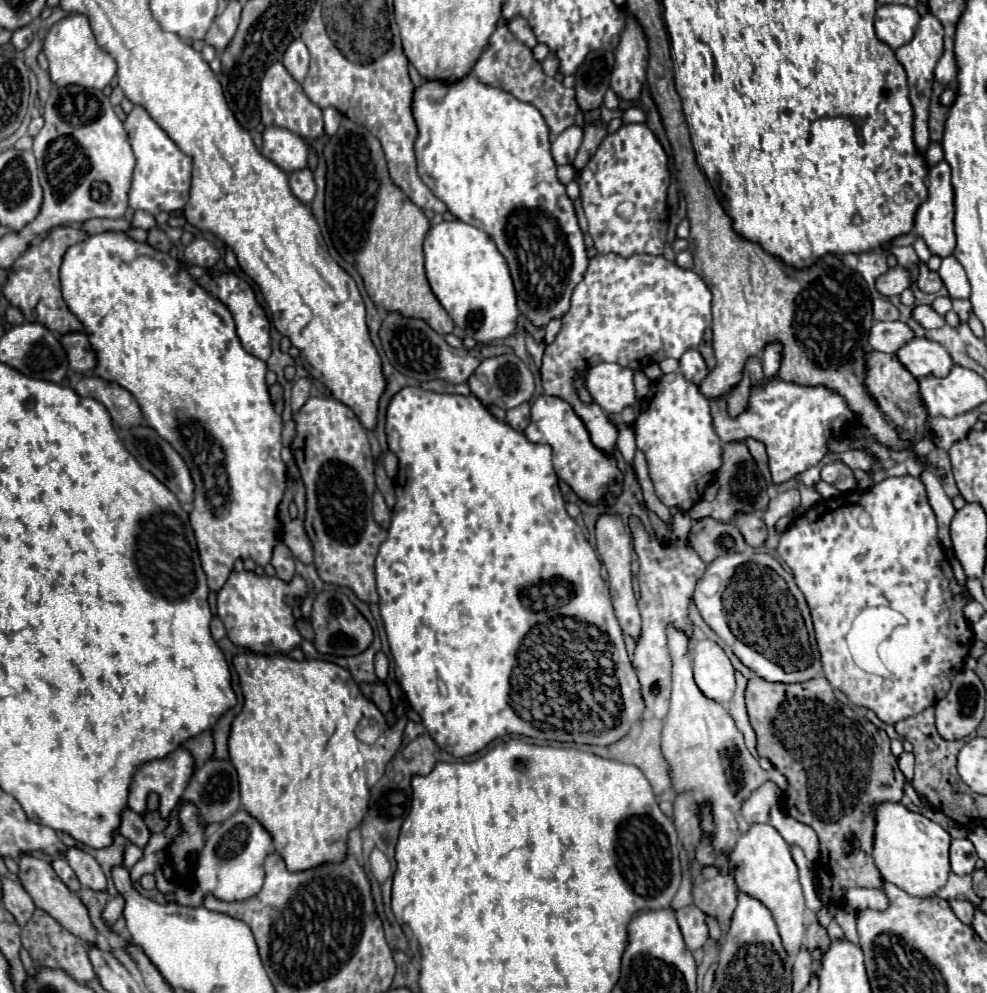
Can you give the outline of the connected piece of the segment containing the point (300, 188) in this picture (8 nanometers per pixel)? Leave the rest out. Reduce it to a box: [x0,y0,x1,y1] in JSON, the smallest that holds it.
[289,169,315,203]

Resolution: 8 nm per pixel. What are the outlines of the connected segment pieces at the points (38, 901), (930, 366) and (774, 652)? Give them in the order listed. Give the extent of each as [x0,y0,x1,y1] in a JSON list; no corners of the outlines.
[[19,855,97,945],[895,337,953,377],[695,553,823,683]]

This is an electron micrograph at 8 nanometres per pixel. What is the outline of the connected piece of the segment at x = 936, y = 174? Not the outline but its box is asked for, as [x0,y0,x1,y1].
[913,161,955,257]

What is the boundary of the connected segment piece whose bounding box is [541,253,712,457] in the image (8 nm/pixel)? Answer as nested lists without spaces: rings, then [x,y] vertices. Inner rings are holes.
[[[617,253],[595,255],[589,261],[583,281],[573,289],[571,307],[561,319],[563,323],[559,333],[555,335],[555,341],[545,347],[543,365],[541,365],[541,383],[543,383],[545,395],[556,396],[567,401],[577,413],[577,417],[583,421],[583,425],[587,427],[591,443],[603,453],[613,457],[619,429],[597,403],[583,403],[579,399],[577,389],[573,385],[573,377],[583,375],[587,369],[603,361],[619,363],[623,367],[631,367],[633,371],[639,371],[651,363],[663,361],[665,357],[679,359],[687,349],[697,349],[697,345],[701,343],[705,327],[709,327],[712,322],[711,302],[711,291],[707,289],[707,285],[697,273],[677,267],[675,263],[667,261],[663,255],[657,255],[657,257],[631,255],[629,259]]]

